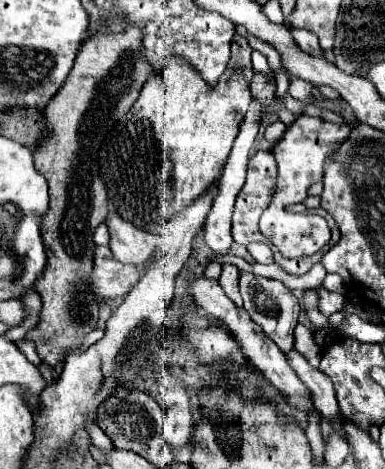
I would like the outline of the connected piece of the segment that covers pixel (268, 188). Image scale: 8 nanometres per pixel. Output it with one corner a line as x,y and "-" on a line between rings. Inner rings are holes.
259,150
255,156
249,158
247,182
237,196
235,214
233,214
235,242
246,246
257,234
261,237
260,242
266,242
266,238
259,231
259,221
261,214
267,210
269,202
273,200
275,178
277,178
277,164
271,152

